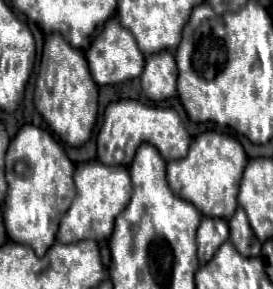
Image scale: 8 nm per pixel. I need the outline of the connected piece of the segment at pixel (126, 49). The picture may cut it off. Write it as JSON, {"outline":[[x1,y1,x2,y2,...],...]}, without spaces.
{"outline":[[110,18,106,22,104,30,94,38,94,42,90,44,90,48,86,52,86,60,88,60,88,66,90,66,92,78,96,80,98,86,120,84,120,82,132,80,136,76,140,76,142,68,144,68,144,56,138,50,132,32,126,30,126,28,122,28,116,18]]}

